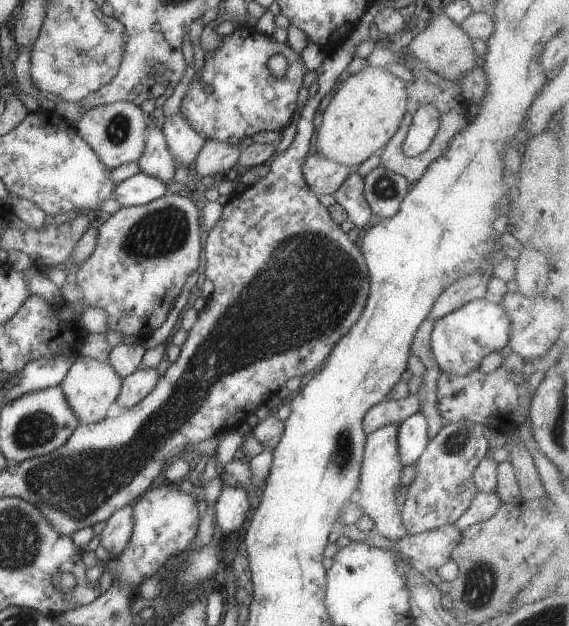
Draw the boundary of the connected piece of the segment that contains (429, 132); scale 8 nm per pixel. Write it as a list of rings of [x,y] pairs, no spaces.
[[[431,104],[415,111],[402,146],[407,156],[417,156],[429,148],[439,128],[439,116],[439,111]]]

